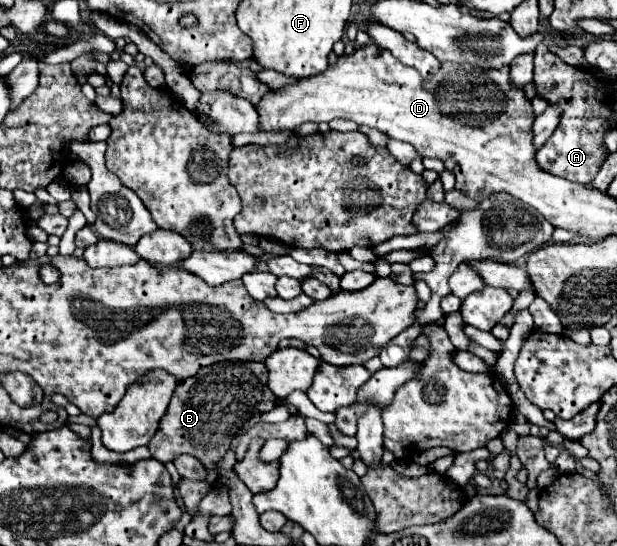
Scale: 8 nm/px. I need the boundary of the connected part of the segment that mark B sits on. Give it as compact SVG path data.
M241 361L215 363L211 367L201 369L195 377L189 377L187 381L177 385L171 397L171 403L167 407L167 413L161 419L159 431L153 437L153 441L149 441L149 451L153 459L161 463L173 461L179 453L189 453L205 465L209 473L207 483L179 485L181 497L191 515L195 515L199 501L213 487L213 481L217 481L219 473L215 469L215 463L229 451L231 439L239 433L243 421L249 421L255 413L273 409L275 399L277 397L267 387L267 365L253 363L253 361L251 363L241 363Z

